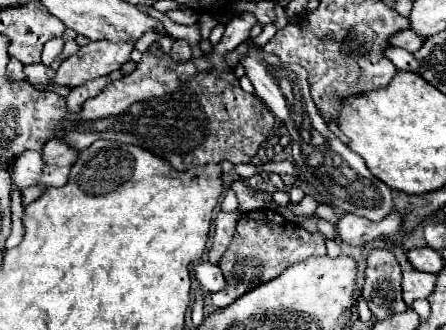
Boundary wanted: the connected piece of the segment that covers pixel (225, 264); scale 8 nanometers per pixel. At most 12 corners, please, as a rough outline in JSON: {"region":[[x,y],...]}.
{"region":[[276,210],[242,214],[218,266],[226,278],[208,294],[226,308],[326,254],[324,238]]}

